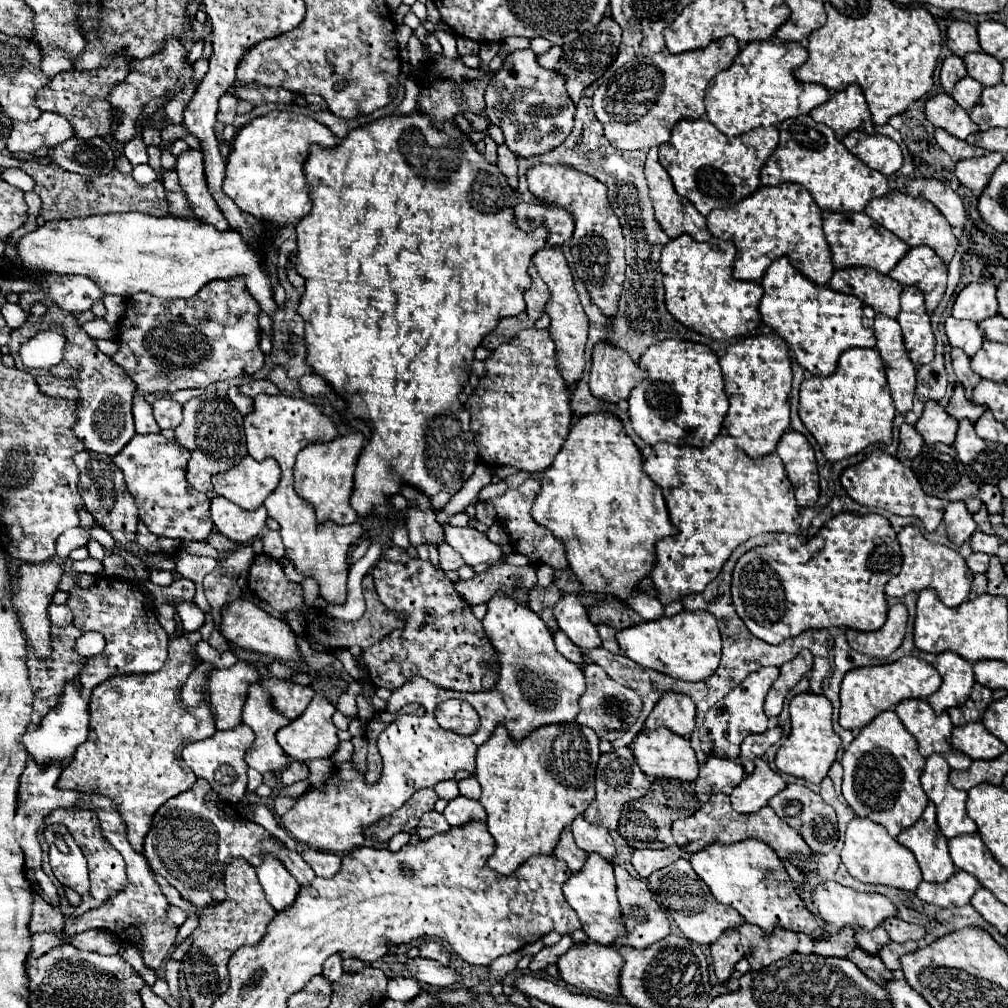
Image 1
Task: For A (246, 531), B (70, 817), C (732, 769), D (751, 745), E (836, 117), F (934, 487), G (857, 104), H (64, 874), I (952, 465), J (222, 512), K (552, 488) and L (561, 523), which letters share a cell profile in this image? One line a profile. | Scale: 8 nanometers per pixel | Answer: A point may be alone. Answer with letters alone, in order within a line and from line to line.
A J
B
C
D
E G
F I
H
K L

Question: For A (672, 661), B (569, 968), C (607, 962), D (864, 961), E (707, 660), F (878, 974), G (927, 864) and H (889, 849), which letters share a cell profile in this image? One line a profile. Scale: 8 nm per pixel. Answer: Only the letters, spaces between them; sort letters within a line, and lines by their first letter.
A E
B C
D F
G
H

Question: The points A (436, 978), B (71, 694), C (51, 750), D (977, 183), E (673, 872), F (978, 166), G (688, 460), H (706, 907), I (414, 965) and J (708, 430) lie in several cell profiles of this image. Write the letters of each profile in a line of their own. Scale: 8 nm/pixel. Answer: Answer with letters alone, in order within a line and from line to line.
A I
B C
D F
E H
G
J

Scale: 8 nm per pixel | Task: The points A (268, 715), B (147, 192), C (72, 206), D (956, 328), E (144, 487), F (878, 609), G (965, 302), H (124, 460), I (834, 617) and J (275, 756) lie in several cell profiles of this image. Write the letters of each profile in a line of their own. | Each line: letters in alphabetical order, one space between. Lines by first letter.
A J
B C
D
E H
F I
G

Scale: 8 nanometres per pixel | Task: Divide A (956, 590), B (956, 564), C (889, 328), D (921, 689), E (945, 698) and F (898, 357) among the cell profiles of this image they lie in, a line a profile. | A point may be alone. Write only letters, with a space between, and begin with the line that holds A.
A B
C F
D
E

